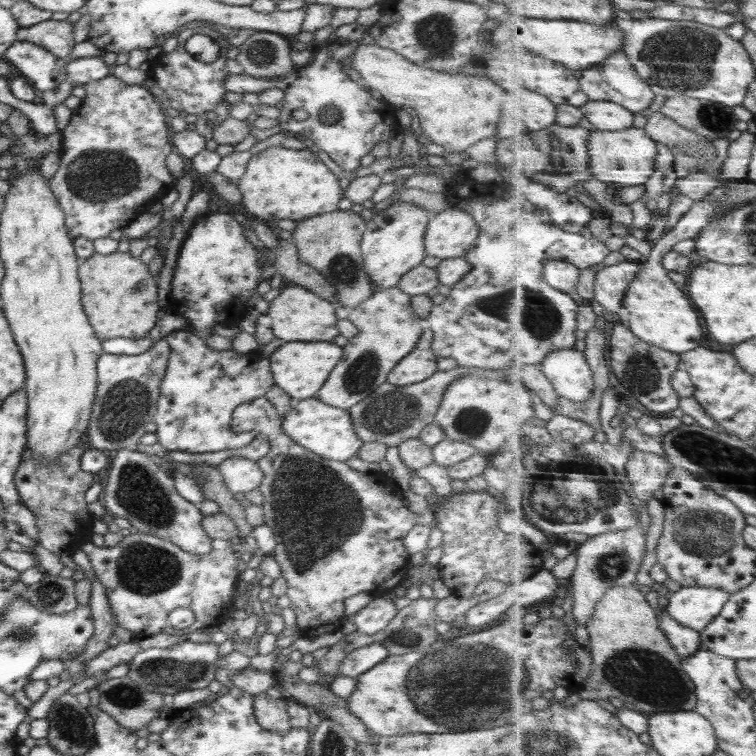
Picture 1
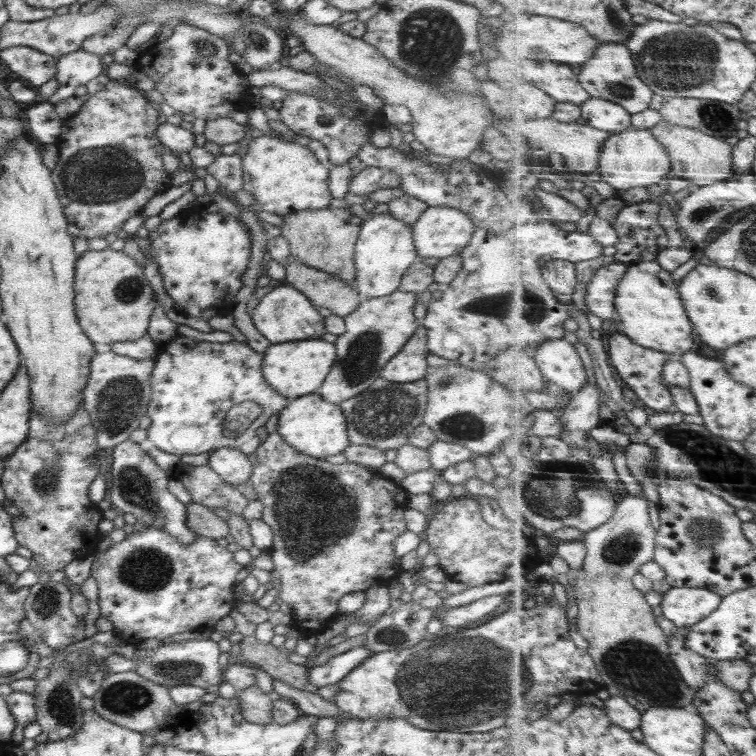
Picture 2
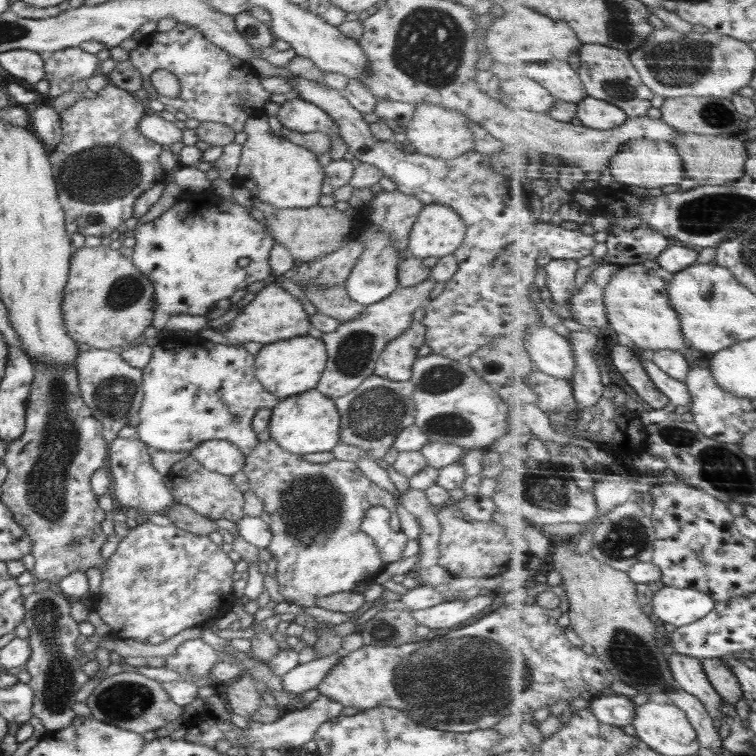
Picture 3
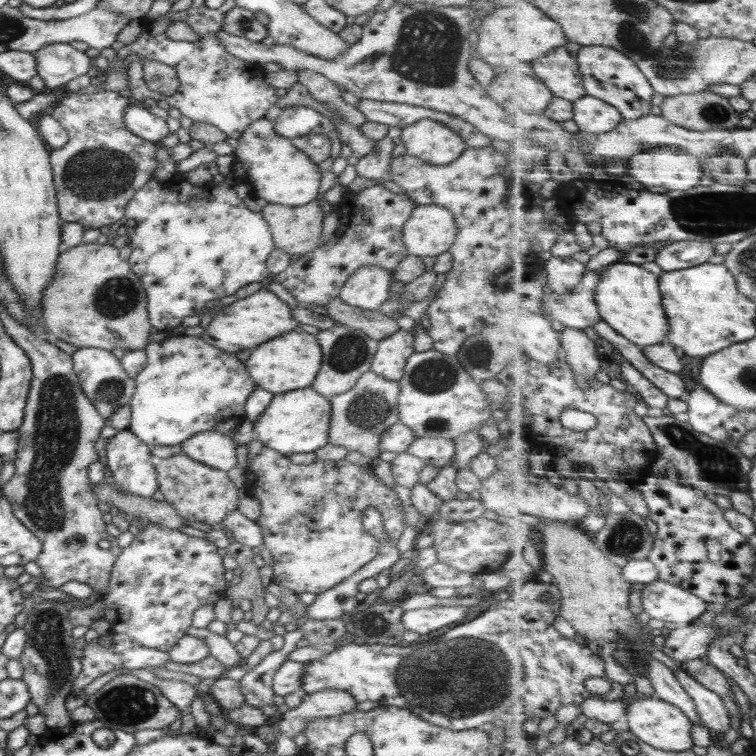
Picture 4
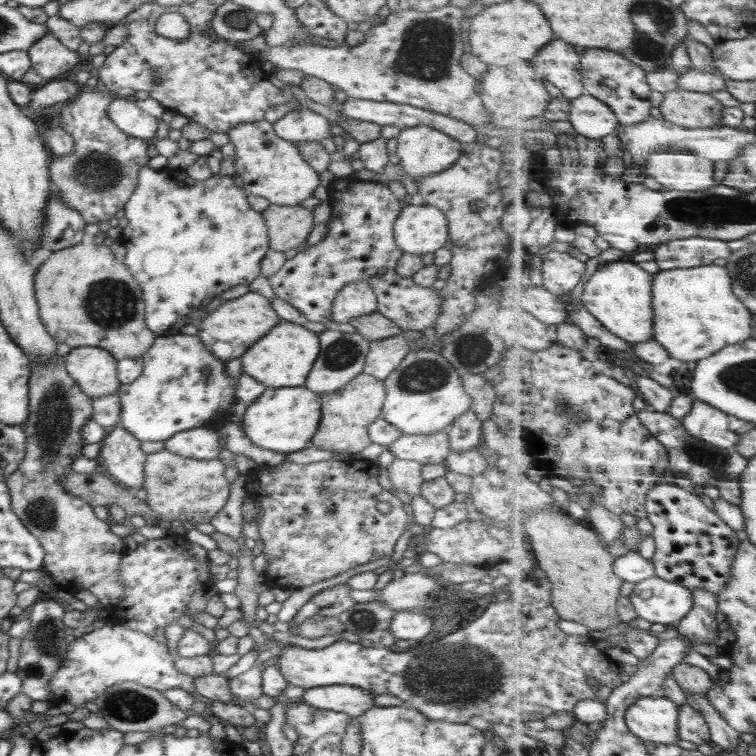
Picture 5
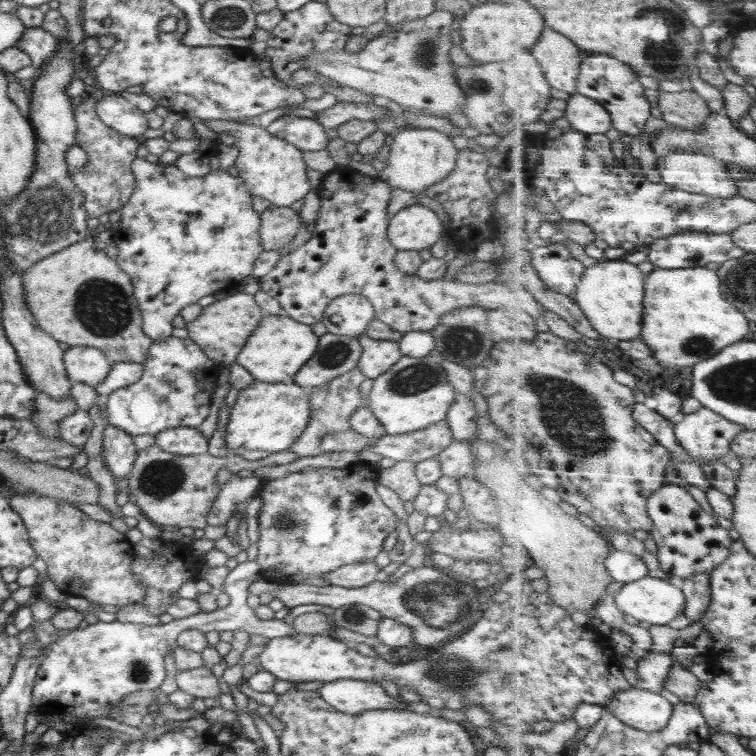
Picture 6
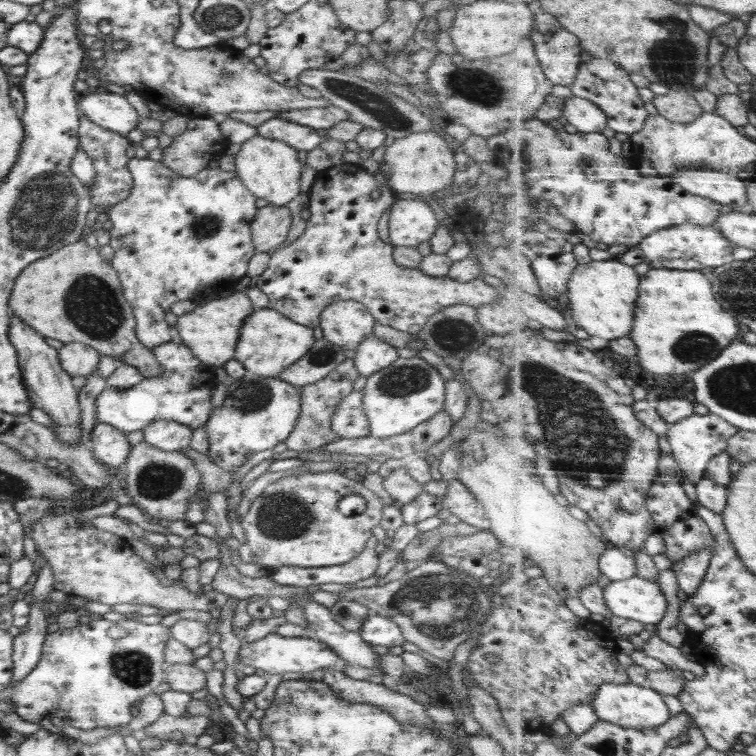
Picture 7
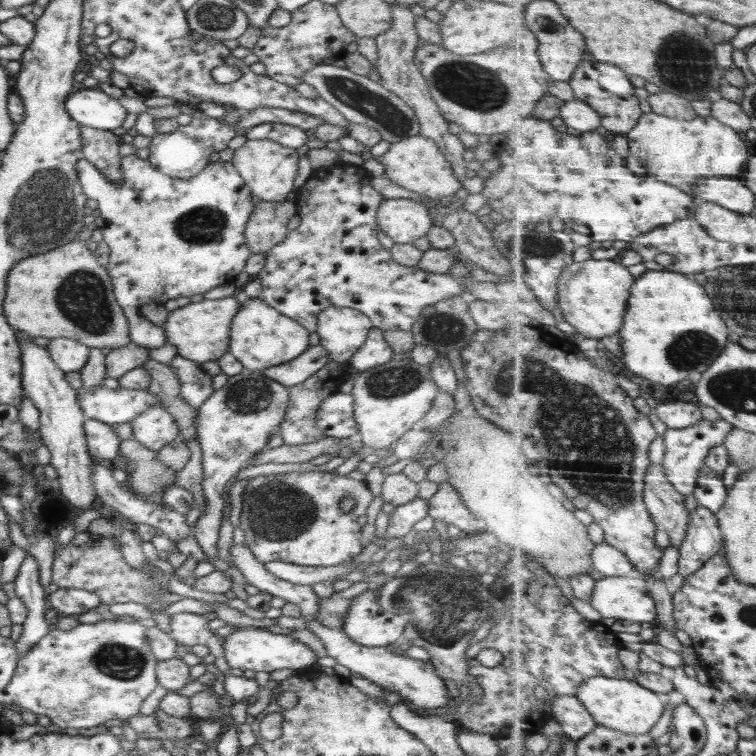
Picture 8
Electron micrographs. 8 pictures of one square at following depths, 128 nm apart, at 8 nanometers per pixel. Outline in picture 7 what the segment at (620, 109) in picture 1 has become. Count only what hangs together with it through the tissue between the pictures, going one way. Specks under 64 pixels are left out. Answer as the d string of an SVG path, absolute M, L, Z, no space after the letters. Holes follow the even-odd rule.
M574 95L564 112L568 122L584 133L602 132L608 128L608 115L591 100Z

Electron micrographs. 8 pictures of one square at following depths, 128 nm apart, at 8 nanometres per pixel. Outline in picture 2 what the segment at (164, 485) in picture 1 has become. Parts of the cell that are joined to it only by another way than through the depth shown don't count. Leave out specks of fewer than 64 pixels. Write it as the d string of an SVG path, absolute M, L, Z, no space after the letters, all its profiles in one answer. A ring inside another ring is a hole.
M126 440L112 450L112 486L110 504L119 513L134 514L145 527L158 528L174 536L180 544L192 544L196 534L186 523L186 505L167 489L170 475L154 461L153 454L140 449L140 445Z

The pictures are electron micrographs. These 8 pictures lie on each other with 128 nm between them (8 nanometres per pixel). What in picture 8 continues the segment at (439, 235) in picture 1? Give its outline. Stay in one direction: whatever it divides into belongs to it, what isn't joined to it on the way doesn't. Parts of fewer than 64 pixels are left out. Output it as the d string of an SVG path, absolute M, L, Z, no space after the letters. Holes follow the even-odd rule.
M408 198L384 199L378 207L377 222L395 244L413 244L427 237L434 224L427 206Z

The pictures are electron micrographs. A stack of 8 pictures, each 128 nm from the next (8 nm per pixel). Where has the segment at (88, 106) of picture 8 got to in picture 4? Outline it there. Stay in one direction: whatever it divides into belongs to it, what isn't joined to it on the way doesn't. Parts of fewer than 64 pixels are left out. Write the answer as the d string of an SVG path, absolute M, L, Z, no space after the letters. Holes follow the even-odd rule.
M131 105L124 112L124 123L132 134L160 145L162 138L170 134L168 124L162 117L158 117L146 108Z

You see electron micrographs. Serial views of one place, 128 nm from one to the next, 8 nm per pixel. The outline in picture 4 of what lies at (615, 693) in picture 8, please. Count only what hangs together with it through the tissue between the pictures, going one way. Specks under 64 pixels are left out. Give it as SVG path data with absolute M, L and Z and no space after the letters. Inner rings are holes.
M655 695L645 700L638 699L631 704L626 720L633 734L662 751L685 752L697 746L694 741L694 722L682 711L682 708L666 700L658 699Z

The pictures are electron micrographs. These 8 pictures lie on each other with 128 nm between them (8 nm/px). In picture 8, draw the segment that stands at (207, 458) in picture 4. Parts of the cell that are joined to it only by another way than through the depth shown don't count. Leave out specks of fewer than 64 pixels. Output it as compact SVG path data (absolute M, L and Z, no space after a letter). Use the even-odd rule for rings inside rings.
M161 406L142 412L131 424L133 438L153 451L159 451L178 438L178 423Z

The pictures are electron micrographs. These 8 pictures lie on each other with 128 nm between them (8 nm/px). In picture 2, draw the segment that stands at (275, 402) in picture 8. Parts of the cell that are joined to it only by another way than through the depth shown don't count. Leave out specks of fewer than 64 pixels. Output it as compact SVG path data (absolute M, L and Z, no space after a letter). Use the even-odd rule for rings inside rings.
M317 392L290 399L279 412L276 430L294 449L314 458L324 459L342 454L351 445L342 409L339 405L324 400Z

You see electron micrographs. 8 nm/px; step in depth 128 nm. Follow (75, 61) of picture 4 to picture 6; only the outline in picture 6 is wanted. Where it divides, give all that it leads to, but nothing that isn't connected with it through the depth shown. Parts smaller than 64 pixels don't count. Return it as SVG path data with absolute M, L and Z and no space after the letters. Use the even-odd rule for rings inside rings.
M30 27L18 38L16 47L31 58L31 65L38 71L58 52L58 39L42 27Z

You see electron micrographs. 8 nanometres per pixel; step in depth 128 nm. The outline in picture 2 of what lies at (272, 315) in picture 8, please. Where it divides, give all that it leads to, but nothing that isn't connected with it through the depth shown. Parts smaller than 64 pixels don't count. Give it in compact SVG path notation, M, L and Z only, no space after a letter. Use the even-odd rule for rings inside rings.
M307 339L272 344L263 356L264 379L279 395L292 399L317 392L336 360L337 351L334 343L330 344L322 339Z

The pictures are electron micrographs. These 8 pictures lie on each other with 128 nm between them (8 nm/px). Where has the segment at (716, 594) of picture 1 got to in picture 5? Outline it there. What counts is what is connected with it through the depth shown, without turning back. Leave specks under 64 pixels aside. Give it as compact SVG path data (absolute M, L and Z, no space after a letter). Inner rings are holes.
M658 575L636 583L628 597L639 618L669 626L680 623L696 606L693 589Z

